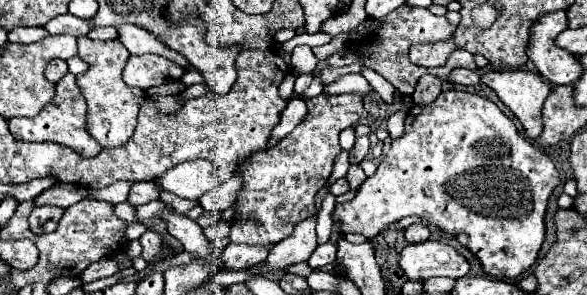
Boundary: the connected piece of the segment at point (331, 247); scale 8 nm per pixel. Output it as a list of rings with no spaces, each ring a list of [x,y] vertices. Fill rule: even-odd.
[[[333,223],[331,227],[331,239],[323,245],[317,245],[317,249],[313,251],[313,255],[309,257],[309,267],[325,267],[329,263],[335,261],[337,255],[337,243],[341,239],[341,227],[337,223]]]

